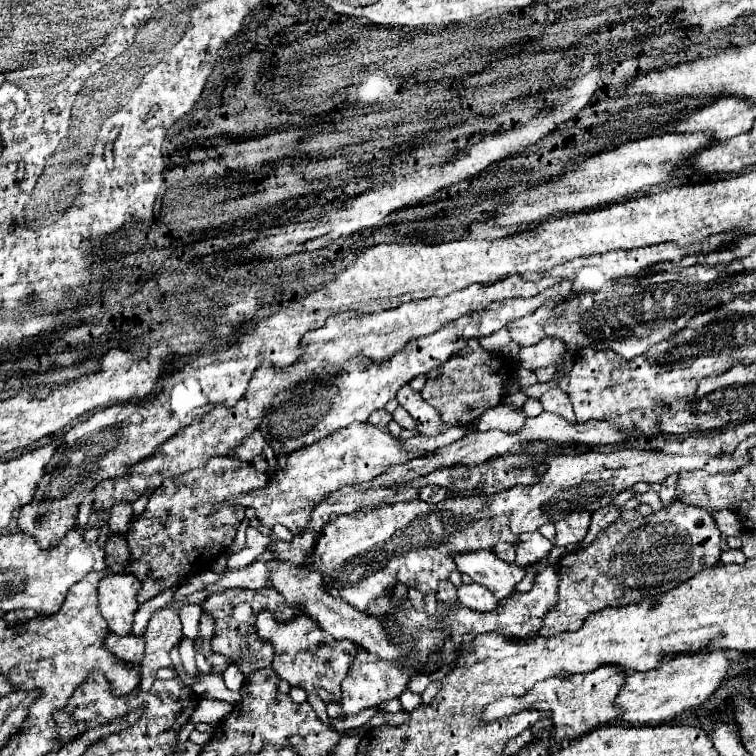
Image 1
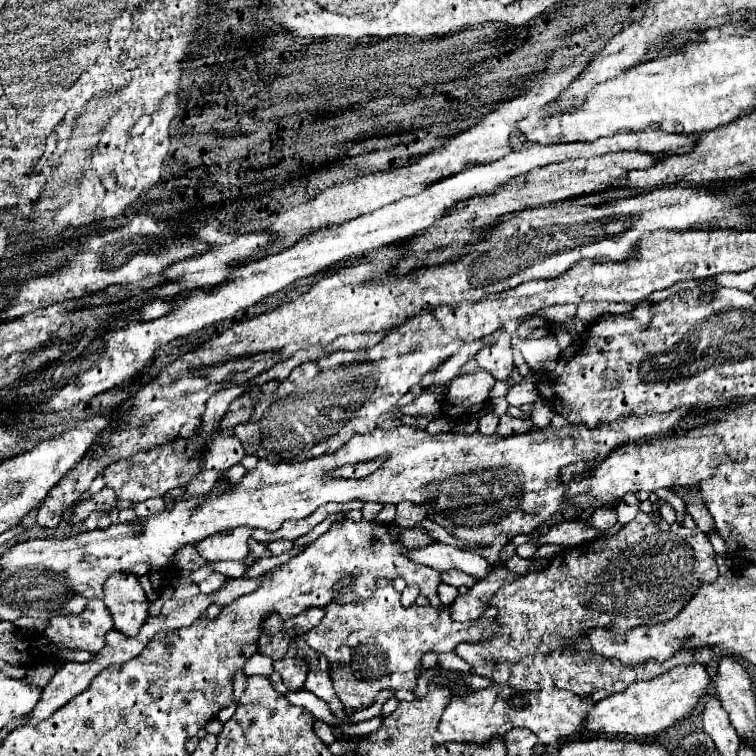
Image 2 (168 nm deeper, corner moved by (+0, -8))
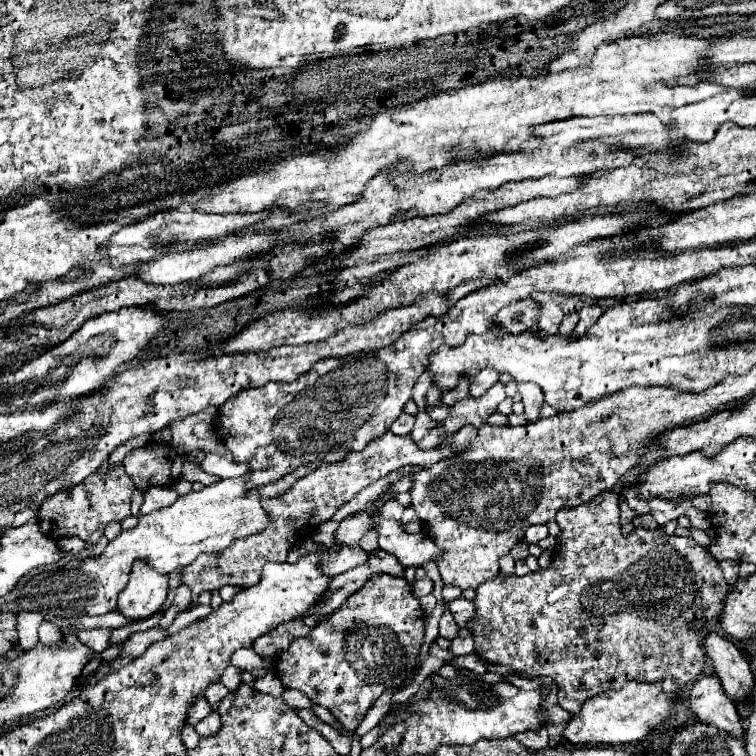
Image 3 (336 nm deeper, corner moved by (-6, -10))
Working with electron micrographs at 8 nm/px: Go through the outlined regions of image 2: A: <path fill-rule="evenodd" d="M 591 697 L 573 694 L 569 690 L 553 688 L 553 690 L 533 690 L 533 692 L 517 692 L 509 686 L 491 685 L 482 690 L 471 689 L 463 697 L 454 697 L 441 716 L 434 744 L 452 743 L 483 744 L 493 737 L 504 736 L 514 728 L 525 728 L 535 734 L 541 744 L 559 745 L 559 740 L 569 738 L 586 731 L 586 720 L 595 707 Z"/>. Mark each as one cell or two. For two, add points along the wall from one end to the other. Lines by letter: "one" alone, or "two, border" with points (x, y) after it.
A: one

